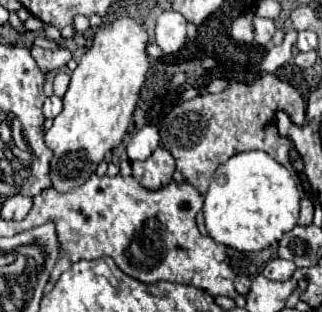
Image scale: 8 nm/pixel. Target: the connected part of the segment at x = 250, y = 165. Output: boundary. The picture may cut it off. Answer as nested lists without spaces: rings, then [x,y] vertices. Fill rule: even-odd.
[[[252,150],[232,156],[216,168],[204,196],[202,214],[208,236],[240,252],[258,252],[278,244],[278,240],[296,226],[300,214],[302,193],[294,178],[266,152]]]

